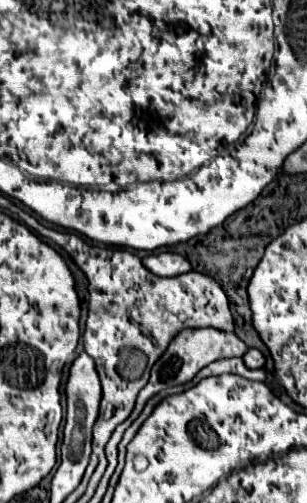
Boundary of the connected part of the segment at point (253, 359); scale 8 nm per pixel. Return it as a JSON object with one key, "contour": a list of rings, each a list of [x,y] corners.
{"contour":[[[251,348],[251,350],[243,356],[243,362],[245,362],[247,368],[263,368],[263,364],[265,364],[265,356],[263,356],[259,350]]]}

